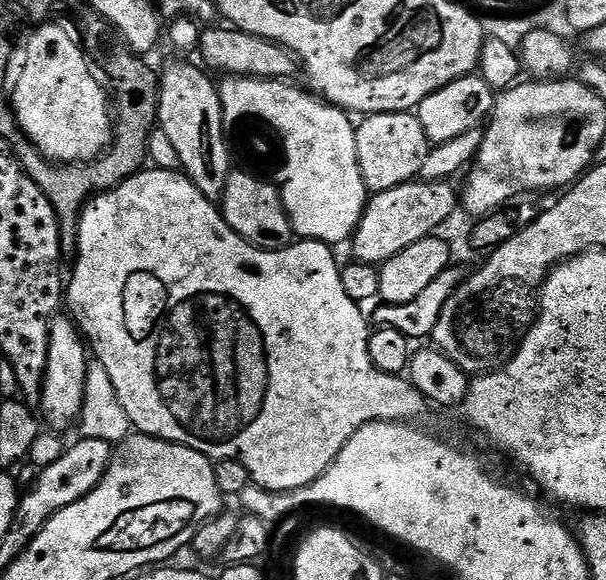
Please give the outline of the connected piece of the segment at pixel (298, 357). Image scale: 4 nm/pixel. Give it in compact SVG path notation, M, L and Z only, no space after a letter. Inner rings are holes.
M150 167L148 170L142 170L136 176L132 176L129 180L123 181L118 188L112 188L110 192L98 192L93 199L81 209L81 221L77 227L77 250L75 259L77 265L73 268L73 277L67 280L67 308L71 313L72 319L79 325L80 331L83 333L84 339L87 341L88 347L91 349L92 355L95 357L96 363L102 364L107 370L107 374L111 378L111 382L115 386L115 390L119 394L119 402L123 402L123 410L127 410L127 418L130 425L138 433L146 436L154 436L160 440L169 440L173 444L182 444L188 448L194 448L196 452L203 452L210 460L216 462L219 460L235 460L238 459L247 469L251 477L252 483L264 488L267 492L280 492L289 494L292 488L304 490L309 484L314 484L330 466L333 460L343 450L343 446L359 429L365 424L372 424L375 420L388 420L390 422L417 422L417 419L425 412L427 401L423 393L421 393L414 384L409 383L404 375L392 376L386 372L381 372L371 362L371 354L369 353L368 335L371 331L370 321L367 316L361 313L362 305L356 300L347 298L347 294L343 290L343 282L341 281L341 269L339 260L333 257L334 249L327 244L320 244L317 240L298 239L296 242L289 244L286 248L256 248L254 244L243 239L235 229L225 221L224 215L216 203L208 200L200 190L194 186L189 177L177 170L168 168Z

